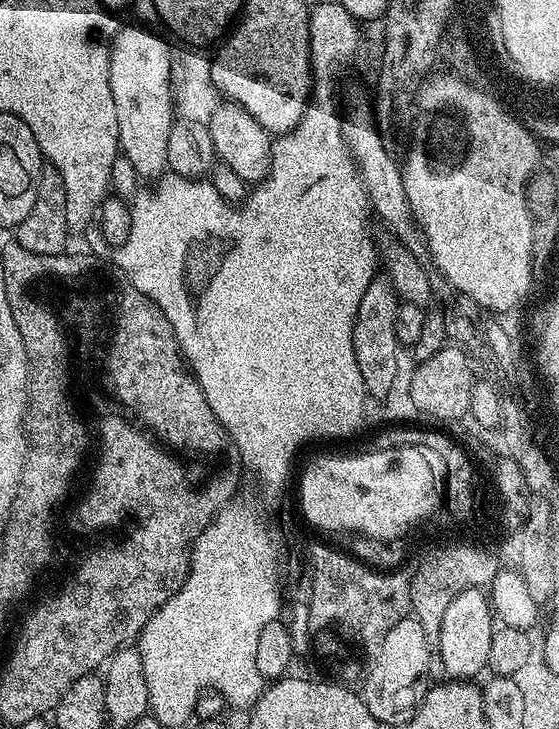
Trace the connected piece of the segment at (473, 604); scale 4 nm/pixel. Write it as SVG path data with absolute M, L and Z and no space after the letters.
M479 588L462 590L446 606L446 614L442 614L442 630L440 631L440 653L442 666L453 681L468 682L480 671L488 668L492 633L494 631L494 611L489 597Z

